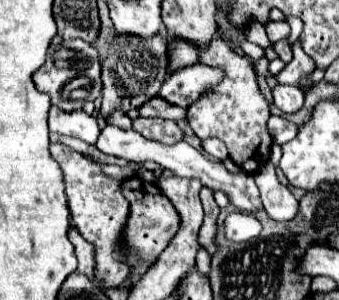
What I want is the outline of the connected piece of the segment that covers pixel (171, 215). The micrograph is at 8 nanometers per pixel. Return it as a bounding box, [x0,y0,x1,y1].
[122,178,180,284]

